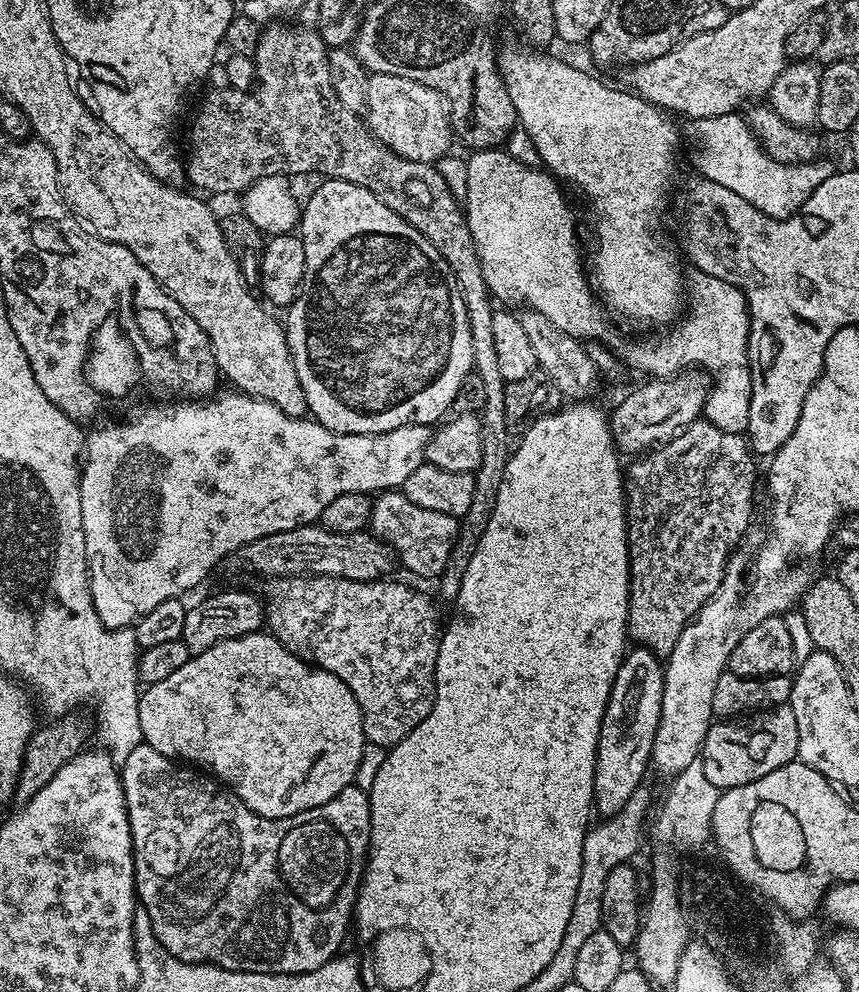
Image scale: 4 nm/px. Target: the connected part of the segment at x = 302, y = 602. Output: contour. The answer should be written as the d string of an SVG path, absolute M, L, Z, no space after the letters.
M285 576L273 579L266 595L266 624L271 635L301 660L342 678L350 686L362 710L364 739L381 750L402 742L430 714L436 697L436 663L442 635L442 620L440 624L431 598L392 579Z

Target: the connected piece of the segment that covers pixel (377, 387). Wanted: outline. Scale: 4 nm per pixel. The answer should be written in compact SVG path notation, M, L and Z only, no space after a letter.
M325 179L317 184L320 185L317 186L316 193L308 201L303 201L298 225L298 235L306 246L304 280L300 284L300 293L295 302L286 309L288 349L292 355L294 370L298 370L298 382L302 382L302 390L306 394L308 412L322 426L342 434L374 434L407 424L432 426L443 421L449 415L448 407L455 402L460 387L467 382L468 376L470 380L474 372L470 322L466 318L466 306L462 302L462 294L450 266L444 261L442 254L438 254L438 250L434 250L434 246L430 246L430 242L426 242L426 238L422 238L422 234L418 234L414 226L410 226L410 222L394 214L394 210L390 210L390 206L370 194L370 190L354 186L354 182L345 180Z

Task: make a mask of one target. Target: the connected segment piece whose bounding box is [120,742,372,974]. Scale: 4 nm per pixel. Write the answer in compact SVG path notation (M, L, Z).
M143 742L134 746L134 750L130 750L128 757L122 761L120 781L124 787L124 805L128 807L128 821L132 831L132 853L136 863L136 895L143 911L148 913L158 942L162 942L162 946L166 946L166 950L170 954L174 954L174 958L178 958L184 964L213 964L235 972L294 974L295 972L318 970L318 966L322 966L341 951L340 943L343 942L344 935L350 932L350 925L354 920L356 895L360 893L360 880L364 877L364 865L369 857L368 843L372 833L370 802L368 801L368 793L363 787L360 789L356 788L357 786L349 786L346 790L342 790L342 794L330 798L330 802L326 802L322 806L314 806L314 810L306 810L300 814L300 840L297 842L300 863L300 920L286 922L286 918L284 918L276 926L276 920L272 920L272 918L276 918L276 914L270 916L270 908L264 908L268 904L264 902L264 898L258 898L260 894L256 892L254 858L250 856L250 860L246 860L240 856L240 862L236 860L236 812L240 812L241 802L232 795L231 791L225 790L215 779L209 778L203 771L193 770L183 763L169 760L168 757L158 754L158 750L154 750L154 746Z

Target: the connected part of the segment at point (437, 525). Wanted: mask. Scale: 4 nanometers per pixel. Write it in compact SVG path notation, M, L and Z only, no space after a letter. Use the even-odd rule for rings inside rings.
M389 490L381 492L372 501L372 518L370 521L371 535L377 540L383 540L389 549L394 553L395 559L408 572L413 572L416 576L421 576L424 580L435 581L444 573L446 562L456 545L456 539L460 533L460 520L450 514L442 514L438 510L426 510L410 498L404 496L403 491Z

